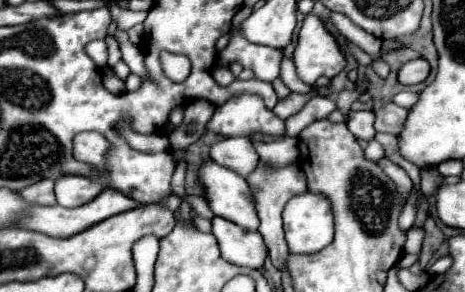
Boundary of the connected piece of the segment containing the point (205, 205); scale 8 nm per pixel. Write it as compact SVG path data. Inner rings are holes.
M184 196L184 200L192 206L192 210L196 210L202 218L206 218L206 220L212 220L214 218L214 212L212 212L212 208L210 208L210 202L208 202L208 198L206 196Z

